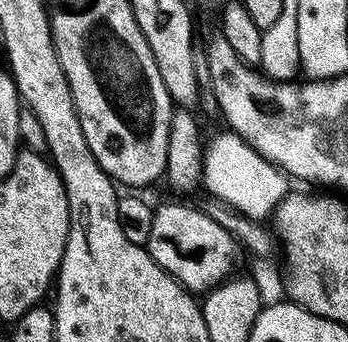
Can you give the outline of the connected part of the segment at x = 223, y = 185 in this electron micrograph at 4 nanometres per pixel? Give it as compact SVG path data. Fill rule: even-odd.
M231 130L214 139L205 147L203 185L218 199L236 208L248 218L266 219L279 201L290 192L290 180L278 167L252 149L238 134Z

